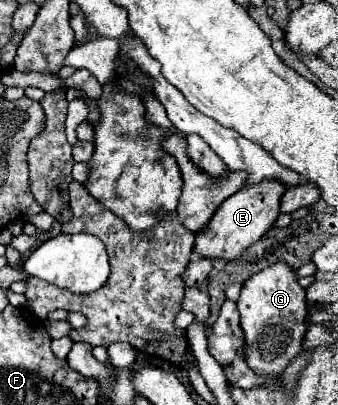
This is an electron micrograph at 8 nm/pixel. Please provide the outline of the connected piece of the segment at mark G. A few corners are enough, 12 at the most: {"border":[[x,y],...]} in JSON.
{"border":[[285,263],[243,283],[245,361],[279,377],[303,351],[305,289]]}

